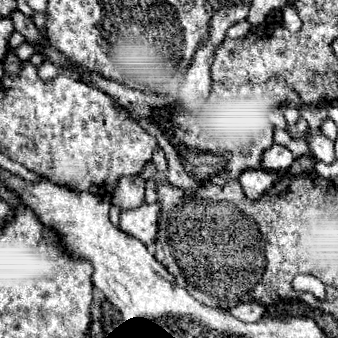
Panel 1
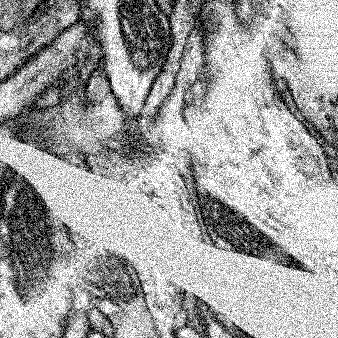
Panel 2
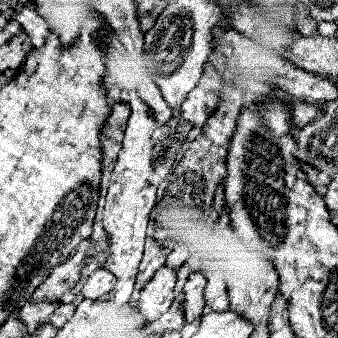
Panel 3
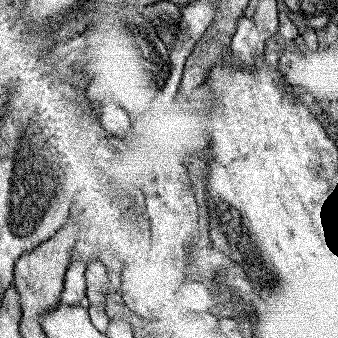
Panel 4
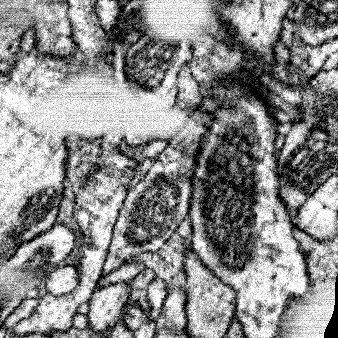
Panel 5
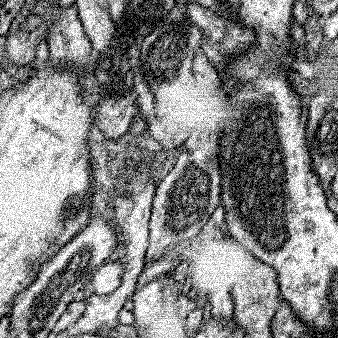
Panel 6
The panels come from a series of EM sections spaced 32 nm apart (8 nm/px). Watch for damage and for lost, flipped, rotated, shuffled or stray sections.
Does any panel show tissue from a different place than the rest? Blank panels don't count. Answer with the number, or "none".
1

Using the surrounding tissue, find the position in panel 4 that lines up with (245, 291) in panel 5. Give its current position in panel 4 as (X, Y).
(5, 258)

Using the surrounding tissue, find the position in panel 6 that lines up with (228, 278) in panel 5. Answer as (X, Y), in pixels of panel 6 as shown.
(268, 258)

